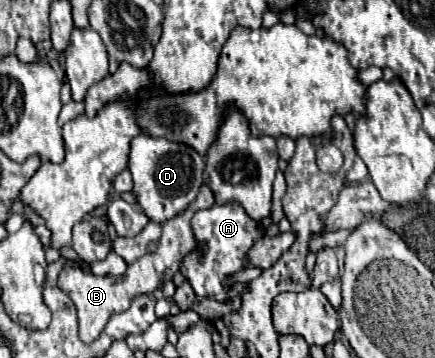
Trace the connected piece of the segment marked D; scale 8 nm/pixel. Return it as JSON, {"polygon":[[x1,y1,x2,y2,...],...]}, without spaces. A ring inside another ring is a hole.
{"polygon":[[138,134,130,142,128,170,132,174,132,194,136,196,142,212,150,222,164,224,176,214,184,212,188,204,196,198,198,188,204,184,204,158,190,146,176,142,166,142,164,138,150,138]]}

